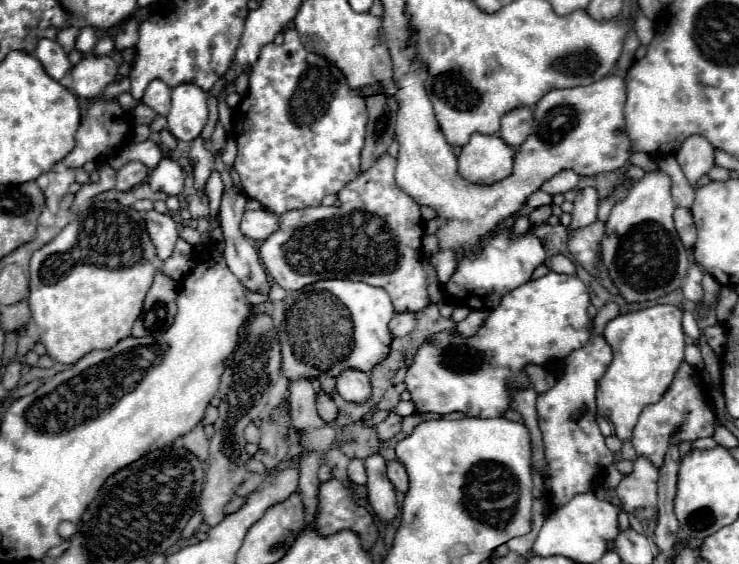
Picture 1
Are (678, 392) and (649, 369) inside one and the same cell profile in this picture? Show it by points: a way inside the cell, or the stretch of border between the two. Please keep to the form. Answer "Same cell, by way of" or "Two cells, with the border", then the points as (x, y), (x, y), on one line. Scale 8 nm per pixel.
Two cells, with the border (629, 445), (642, 410), (646, 406), (660, 401), (664, 392), (672, 384), (676, 370), (684, 361)

